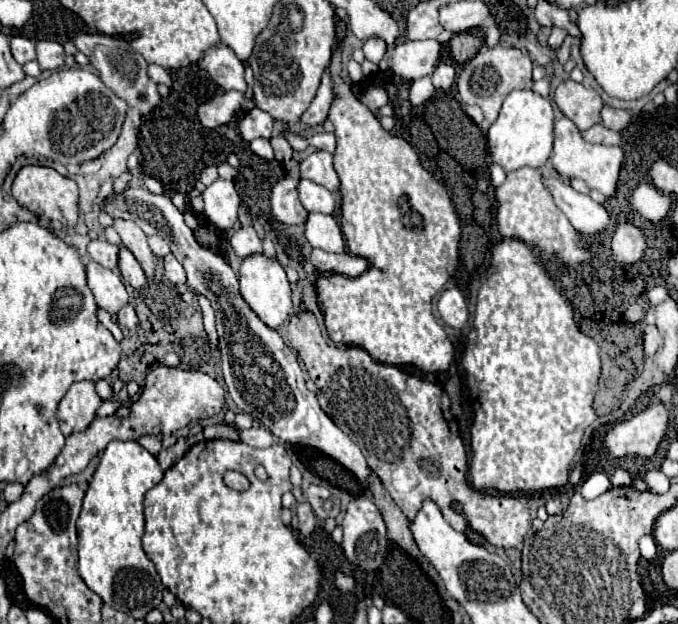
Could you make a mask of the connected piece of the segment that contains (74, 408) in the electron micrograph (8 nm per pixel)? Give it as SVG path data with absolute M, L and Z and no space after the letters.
M74 382L66 396L56 408L56 418L64 436L70 432L84 432L102 404L100 396L94 392L94 382Z

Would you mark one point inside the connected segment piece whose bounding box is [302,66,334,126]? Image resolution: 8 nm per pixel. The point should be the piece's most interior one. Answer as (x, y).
(318, 110)

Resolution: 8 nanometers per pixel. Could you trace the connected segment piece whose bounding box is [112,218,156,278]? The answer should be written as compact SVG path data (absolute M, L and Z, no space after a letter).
M114 218L112 226L120 234L122 244L136 256L136 260L144 268L146 276L152 278L156 264L154 264L154 254L146 242L146 234L142 232L142 228L138 228L132 220L124 220L124 218Z

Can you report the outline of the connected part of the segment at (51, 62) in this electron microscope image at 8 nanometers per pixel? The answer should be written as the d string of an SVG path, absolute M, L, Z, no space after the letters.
M42 40L36 46L40 70L58 70L64 66L64 48L60 42Z

